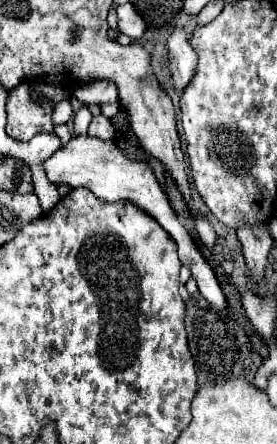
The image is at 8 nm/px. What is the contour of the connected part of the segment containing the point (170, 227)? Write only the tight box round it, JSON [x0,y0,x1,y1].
[44,135,228,309]

